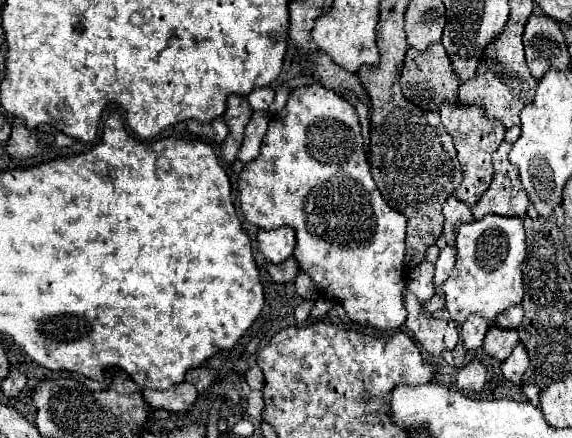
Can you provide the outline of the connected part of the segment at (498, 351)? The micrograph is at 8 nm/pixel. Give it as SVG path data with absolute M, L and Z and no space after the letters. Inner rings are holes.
M491 326L489 332L485 334L483 350L485 350L485 354L489 354L491 358L503 362L505 358L509 358L509 354L513 352L513 348L515 348L517 344L519 344L517 330L503 330L503 328Z

